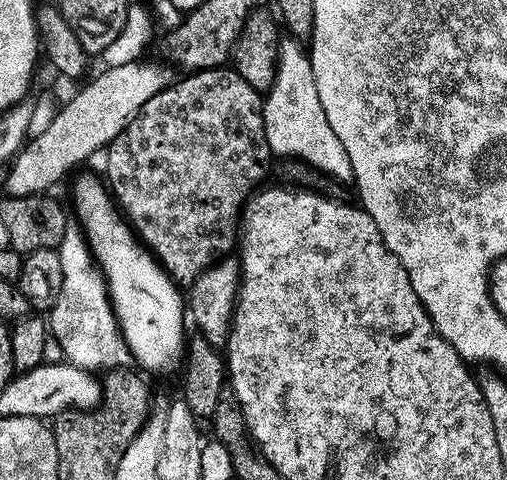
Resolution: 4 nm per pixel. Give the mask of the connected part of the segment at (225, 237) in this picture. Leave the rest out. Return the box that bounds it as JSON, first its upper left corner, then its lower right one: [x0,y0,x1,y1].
[104,68,271,288]

